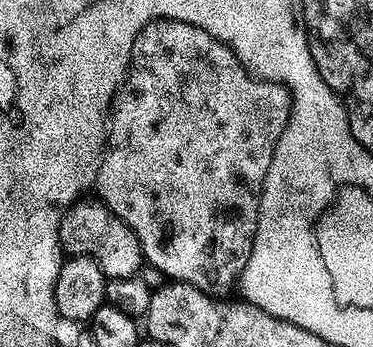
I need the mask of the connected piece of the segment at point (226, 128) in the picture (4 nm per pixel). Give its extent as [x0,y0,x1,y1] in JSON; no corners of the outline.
[94,20,291,297]

